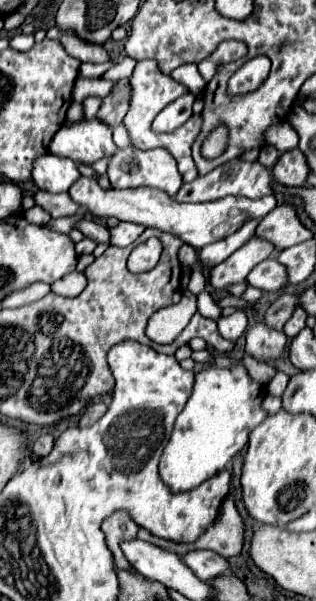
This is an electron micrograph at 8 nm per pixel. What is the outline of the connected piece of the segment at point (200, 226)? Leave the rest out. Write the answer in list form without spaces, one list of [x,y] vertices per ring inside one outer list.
[[[80,177],[70,187],[70,197],[100,217],[116,217],[120,221],[132,221],[146,227],[156,227],[164,233],[170,233],[178,239],[182,239],[186,245],[192,245],[194,249],[202,249],[204,245],[210,245],[212,241],[224,239],[232,233],[236,233],[246,221],[262,219],[266,217],[274,205],[274,197],[262,197],[262,199],[246,199],[246,197],[224,197],[220,201],[210,203],[176,203],[168,193],[160,189],[132,189],[132,191],[120,191],[110,189],[104,191],[98,181]]]

